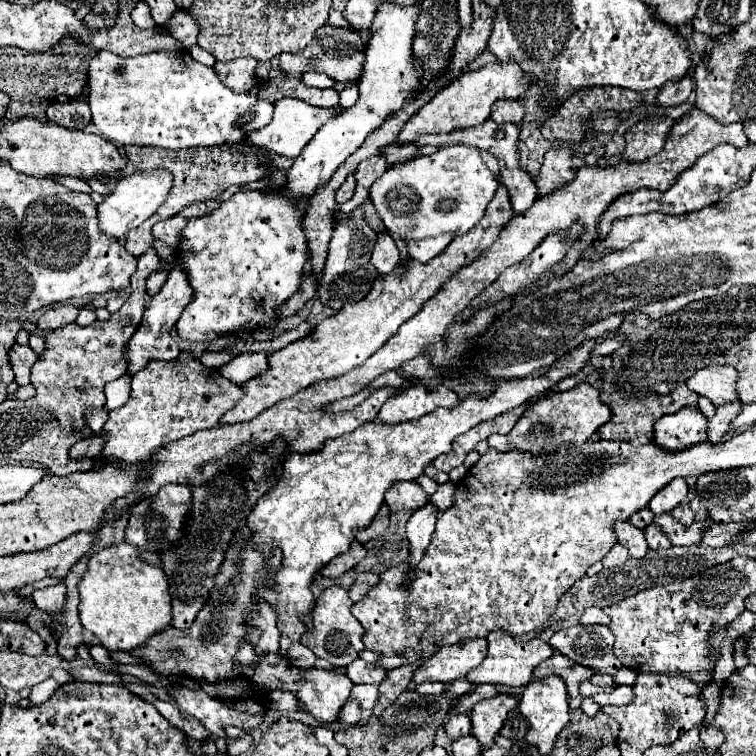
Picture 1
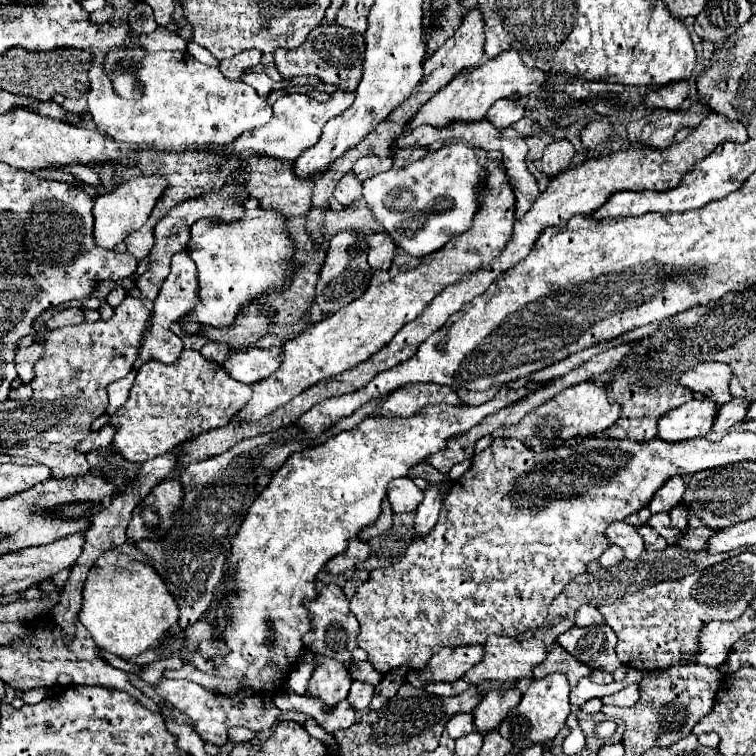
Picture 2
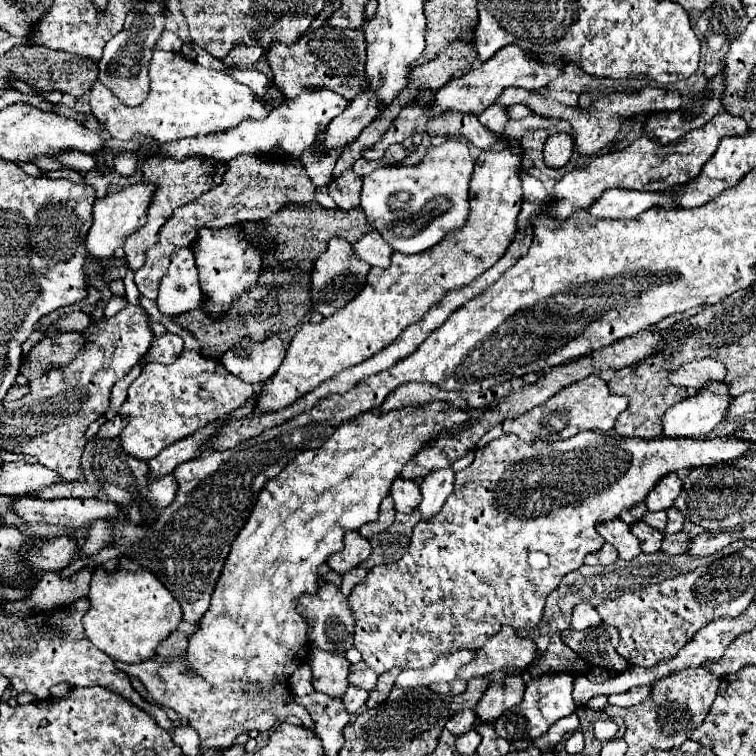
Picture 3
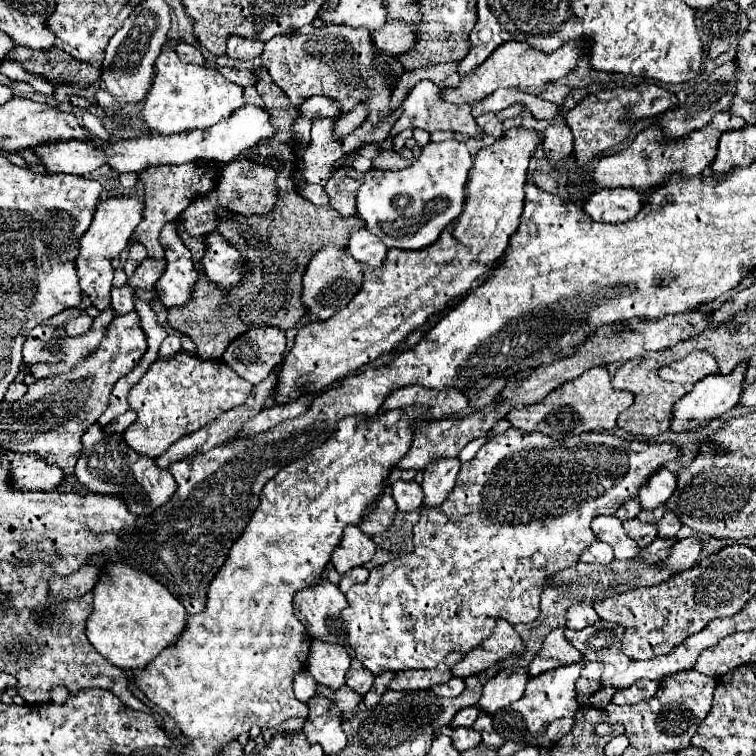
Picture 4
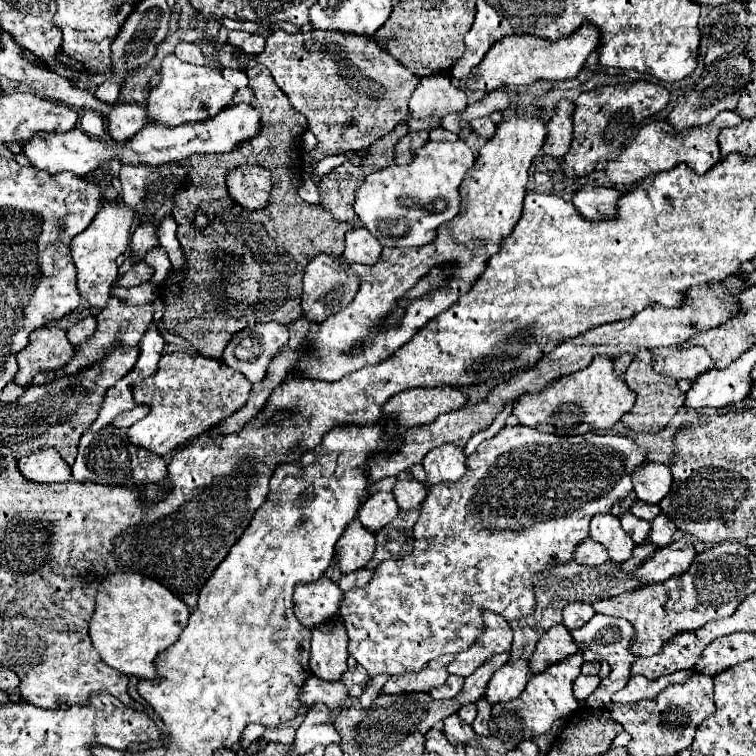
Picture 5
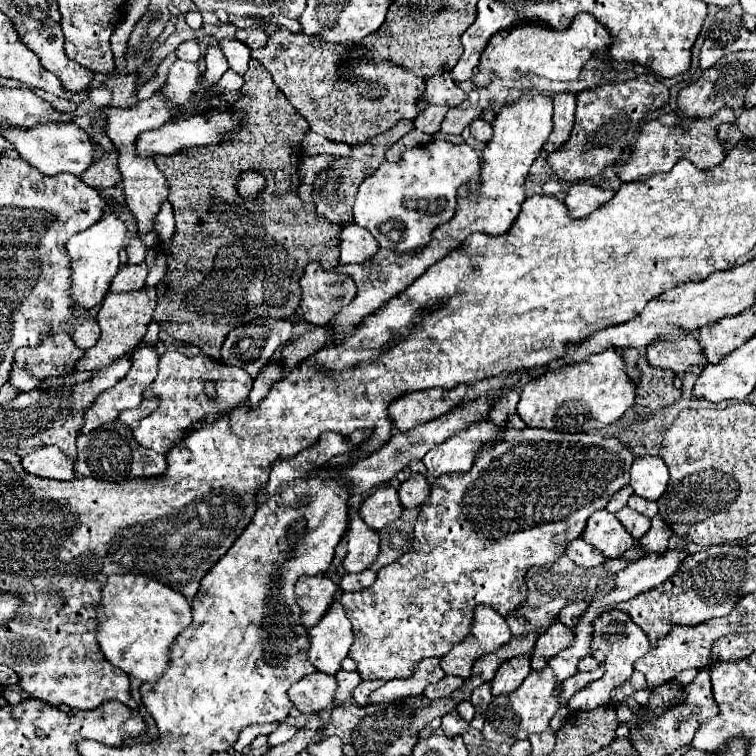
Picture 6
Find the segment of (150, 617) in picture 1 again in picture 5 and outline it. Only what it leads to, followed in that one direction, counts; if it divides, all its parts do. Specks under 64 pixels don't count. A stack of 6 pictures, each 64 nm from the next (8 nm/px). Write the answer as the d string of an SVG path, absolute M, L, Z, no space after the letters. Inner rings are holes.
M110 572L98 586L96 612L90 620L88 634L108 666L136 678L154 678L156 656L178 640L188 624L188 616L190 608L156 580L138 572ZM118 576L122 578L120 584L114 580Z

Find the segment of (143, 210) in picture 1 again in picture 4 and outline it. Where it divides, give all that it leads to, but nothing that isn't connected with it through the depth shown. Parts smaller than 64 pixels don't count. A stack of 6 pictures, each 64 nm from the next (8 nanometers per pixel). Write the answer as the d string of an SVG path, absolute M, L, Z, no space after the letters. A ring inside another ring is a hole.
M122 194L122 196L112 196L108 200L102 200L96 204L94 220L88 232L80 238L80 254L78 254L80 286L100 312L104 312L110 306L110 290L112 290L112 276L114 276L114 268L110 262L114 256L120 256L128 248L128 240L134 228L142 222L142 210L144 210L144 202L138 194Z

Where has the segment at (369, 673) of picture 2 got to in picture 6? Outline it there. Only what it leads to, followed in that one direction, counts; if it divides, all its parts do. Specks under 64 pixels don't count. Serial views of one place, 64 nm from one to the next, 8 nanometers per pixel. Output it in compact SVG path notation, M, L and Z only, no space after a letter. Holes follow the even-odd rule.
M340 670L338 672L338 692L336 692L336 702L342 704L342 702L348 702L352 698L352 692L354 688L362 682L362 678L358 678L358 670L354 672L344 672Z

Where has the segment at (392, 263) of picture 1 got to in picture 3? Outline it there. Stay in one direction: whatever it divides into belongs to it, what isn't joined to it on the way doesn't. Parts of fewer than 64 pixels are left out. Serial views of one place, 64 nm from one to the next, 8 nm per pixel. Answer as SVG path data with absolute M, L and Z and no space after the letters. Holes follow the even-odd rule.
M370 232L364 238L360 238L354 244L356 254L366 260L370 266L378 266L378 268L388 268L390 266L390 258L392 258L392 248L386 244L386 240L382 236L378 236L378 232Z

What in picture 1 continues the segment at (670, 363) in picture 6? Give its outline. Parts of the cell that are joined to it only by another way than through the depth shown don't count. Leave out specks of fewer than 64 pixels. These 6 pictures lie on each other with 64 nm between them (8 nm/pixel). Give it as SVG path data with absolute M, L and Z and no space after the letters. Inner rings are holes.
M708 366L698 370L690 380L688 388L700 396L706 396L714 406L722 406L738 400L736 392L738 372L732 366Z

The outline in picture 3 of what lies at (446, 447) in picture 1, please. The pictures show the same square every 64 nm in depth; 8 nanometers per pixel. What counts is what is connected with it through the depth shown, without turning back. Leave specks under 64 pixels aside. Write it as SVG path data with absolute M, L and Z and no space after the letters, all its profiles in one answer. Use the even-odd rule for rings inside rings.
M430 402L386 414L364 412L340 424L320 448L298 454L262 488L244 528L232 542L228 560L212 594L212 604L202 616L196 632L190 636L186 656L150 658L142 664L118 664L118 660L114 660L114 664L122 672L142 680L154 702L176 710L180 718L198 732L204 752L208 748L228 748L236 736L248 730L272 730L286 716L298 716L302 722L312 720L306 708L296 702L286 702L290 696L288 678L308 656L308 624L296 612L300 594L314 594L318 590L318 568L344 548L346 532L358 530L362 524L378 518L380 502L388 496L390 484L400 476L406 462L422 448L434 444L444 430L470 424L478 420L482 412L484 410L460 410L446 402Z

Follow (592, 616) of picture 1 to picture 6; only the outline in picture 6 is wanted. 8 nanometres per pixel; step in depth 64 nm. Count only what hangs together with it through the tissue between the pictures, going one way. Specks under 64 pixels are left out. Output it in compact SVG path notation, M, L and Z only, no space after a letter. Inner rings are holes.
M574 602L574 604L568 604L566 608L562 608L560 612L560 622L566 624L568 628L574 628L578 624L578 620L584 616L586 612L586 602Z

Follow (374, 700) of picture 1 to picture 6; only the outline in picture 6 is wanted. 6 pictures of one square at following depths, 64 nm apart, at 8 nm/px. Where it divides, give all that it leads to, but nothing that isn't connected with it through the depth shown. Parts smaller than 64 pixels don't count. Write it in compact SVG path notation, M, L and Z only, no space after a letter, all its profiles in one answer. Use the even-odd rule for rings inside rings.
M314 672L298 680L288 694L302 714L314 714L334 706L334 692L336 692L334 676Z

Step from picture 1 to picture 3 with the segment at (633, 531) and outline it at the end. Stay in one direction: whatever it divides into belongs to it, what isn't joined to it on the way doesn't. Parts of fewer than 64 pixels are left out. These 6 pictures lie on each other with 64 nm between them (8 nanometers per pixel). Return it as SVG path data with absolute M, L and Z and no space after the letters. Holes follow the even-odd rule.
M610 520L610 522L600 524L598 534L606 542L610 542L610 544L614 544L618 548L622 560L632 560L642 552L640 540L630 532L630 526L624 524L622 520Z

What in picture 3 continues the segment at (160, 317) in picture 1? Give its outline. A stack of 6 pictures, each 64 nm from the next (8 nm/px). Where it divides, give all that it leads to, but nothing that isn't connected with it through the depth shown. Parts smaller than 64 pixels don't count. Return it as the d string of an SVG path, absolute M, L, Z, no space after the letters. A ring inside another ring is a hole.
M178 248L170 258L170 268L160 282L160 294L156 298L158 310L164 316L178 316L198 308L202 302L202 290L198 284L198 270L190 248ZM164 334L152 340L146 356L140 360L140 364L146 362L160 362L160 364L172 364L182 352L182 338L176 334Z

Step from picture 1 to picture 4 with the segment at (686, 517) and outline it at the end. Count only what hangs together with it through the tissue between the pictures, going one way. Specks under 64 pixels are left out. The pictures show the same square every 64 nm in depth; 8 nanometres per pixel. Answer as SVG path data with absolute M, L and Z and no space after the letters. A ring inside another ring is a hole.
M666 510L664 518L658 522L658 536L660 538L670 538L676 536L676 532L682 528L682 522L678 520L678 516L674 516L674 512Z

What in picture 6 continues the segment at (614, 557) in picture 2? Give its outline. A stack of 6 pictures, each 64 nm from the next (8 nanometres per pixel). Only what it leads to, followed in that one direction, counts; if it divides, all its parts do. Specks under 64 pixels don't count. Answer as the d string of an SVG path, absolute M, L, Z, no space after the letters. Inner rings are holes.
M578 538L578 540L574 540L574 542L568 544L566 556L570 560L574 560L578 566L584 566L584 568L600 566L606 560L606 558L602 558L602 552L598 552L598 548L586 544L582 538Z

